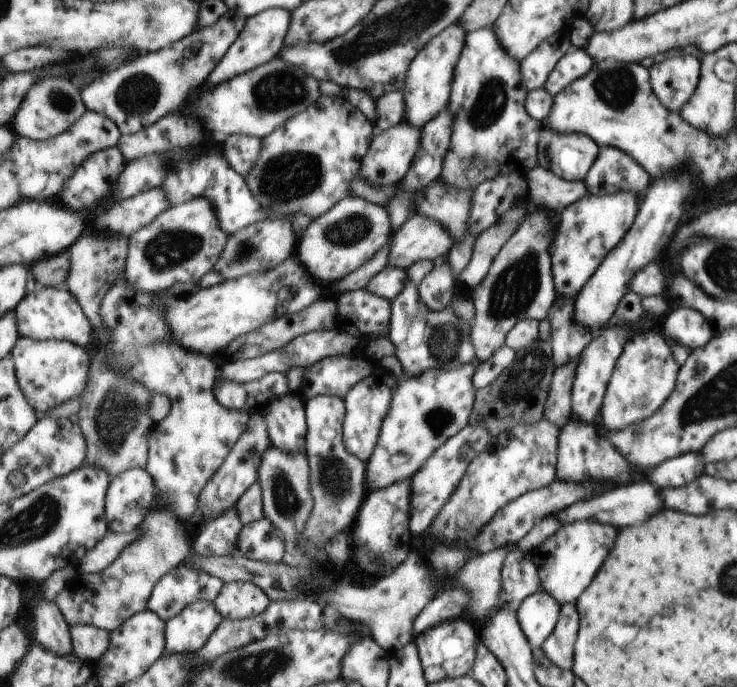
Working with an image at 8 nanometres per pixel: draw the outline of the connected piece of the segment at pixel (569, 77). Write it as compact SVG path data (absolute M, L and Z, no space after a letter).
M572 48L557 60L542 87L553 96L571 82L589 73L593 65L590 55L583 48Z

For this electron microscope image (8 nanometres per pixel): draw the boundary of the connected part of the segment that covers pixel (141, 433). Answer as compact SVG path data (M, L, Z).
M91 346L90 350L93 360L90 380L81 394L78 413L88 444L85 464L102 467L104 471L109 471L111 478L129 469L145 469L150 455L150 436L156 425L150 415L154 394L126 373L119 375L113 368L107 370L103 356L97 354L97 348L93 350Z

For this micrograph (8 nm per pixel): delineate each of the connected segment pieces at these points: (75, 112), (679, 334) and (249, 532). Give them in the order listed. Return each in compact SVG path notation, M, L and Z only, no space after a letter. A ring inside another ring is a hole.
M45 77L35 82L27 93L12 123L13 130L19 134L38 141L44 141L69 130L88 108L82 99L82 92L73 81L63 77Z
M679 307L667 315L662 323L663 336L689 350L701 348L713 336L706 318L695 309Z
M263 517L261 520L244 525L239 535L239 553L259 562L278 563L284 555L285 543L278 527Z

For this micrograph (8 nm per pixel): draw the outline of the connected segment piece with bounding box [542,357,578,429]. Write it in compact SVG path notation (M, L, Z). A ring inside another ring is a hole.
M576 357L552 372L542 418L561 429L570 419L570 390L573 388Z

